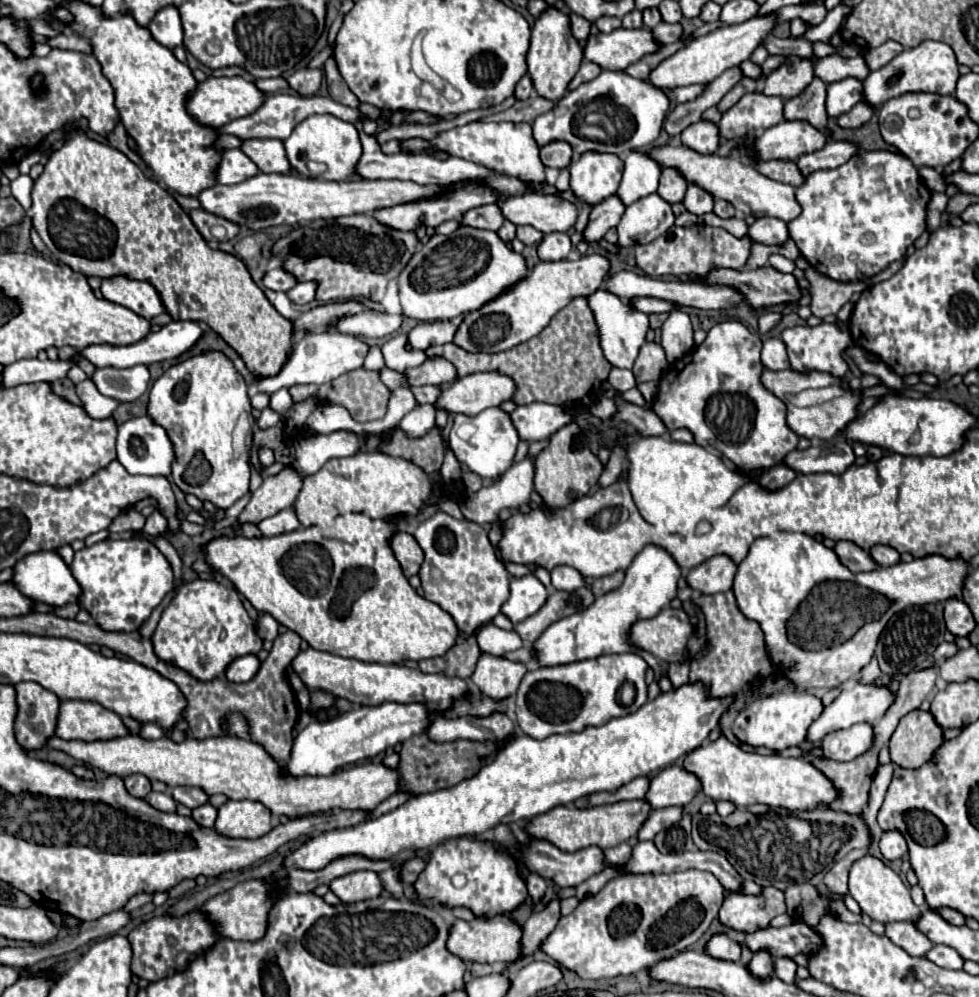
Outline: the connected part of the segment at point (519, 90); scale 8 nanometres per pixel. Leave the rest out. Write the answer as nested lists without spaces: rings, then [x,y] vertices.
[[[526,74],[526,76],[522,76],[522,80],[518,82],[514,96],[516,96],[518,100],[526,100],[526,98],[532,94],[532,90],[534,90],[534,86],[532,86],[532,78]]]

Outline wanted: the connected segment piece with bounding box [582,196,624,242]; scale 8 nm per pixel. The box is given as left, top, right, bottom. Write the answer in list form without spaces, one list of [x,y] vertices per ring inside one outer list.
[[[610,196],[610,198],[602,200],[600,204],[596,204],[592,208],[590,218],[588,218],[588,226],[584,228],[582,238],[586,242],[602,240],[602,236],[618,224],[618,220],[622,218],[622,212],[624,212],[624,204],[620,202],[618,196]]]

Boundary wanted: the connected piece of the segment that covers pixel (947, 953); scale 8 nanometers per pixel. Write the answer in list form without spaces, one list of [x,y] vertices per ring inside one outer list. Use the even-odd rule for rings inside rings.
[[[934,944],[932,950],[926,954],[926,958],[930,962],[934,962],[936,966],[942,966],[942,968],[954,968],[954,970],[960,970],[962,968],[962,956],[958,956],[958,952],[954,952],[954,948],[950,946],[944,946],[944,944]]]

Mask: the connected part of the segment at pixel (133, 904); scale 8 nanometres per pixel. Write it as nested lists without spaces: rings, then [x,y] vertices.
[[[142,892],[142,894],[136,894],[136,896],[132,896],[130,898],[130,902],[124,906],[124,910],[128,910],[128,912],[132,912],[132,910],[136,910],[136,908],[142,908],[146,902],[152,902],[152,894],[146,894],[146,892]]]

